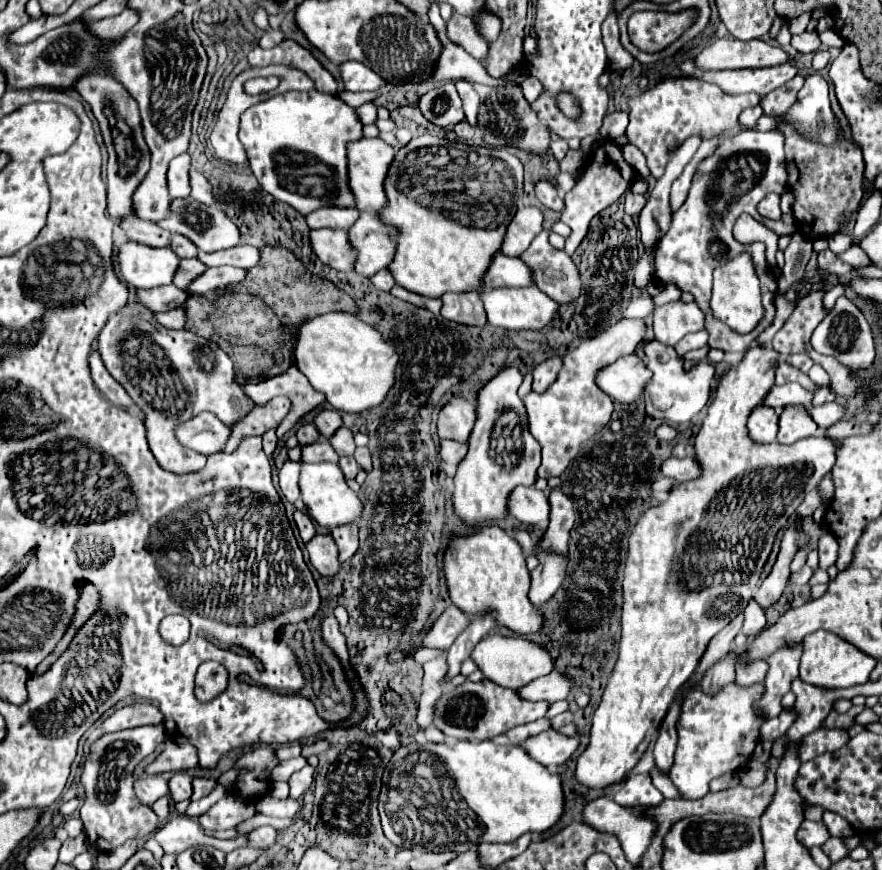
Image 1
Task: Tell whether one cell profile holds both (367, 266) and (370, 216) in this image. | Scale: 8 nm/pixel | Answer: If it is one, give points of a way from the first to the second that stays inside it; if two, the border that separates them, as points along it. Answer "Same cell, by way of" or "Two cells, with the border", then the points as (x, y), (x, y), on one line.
Same cell, by way of (380, 239)

